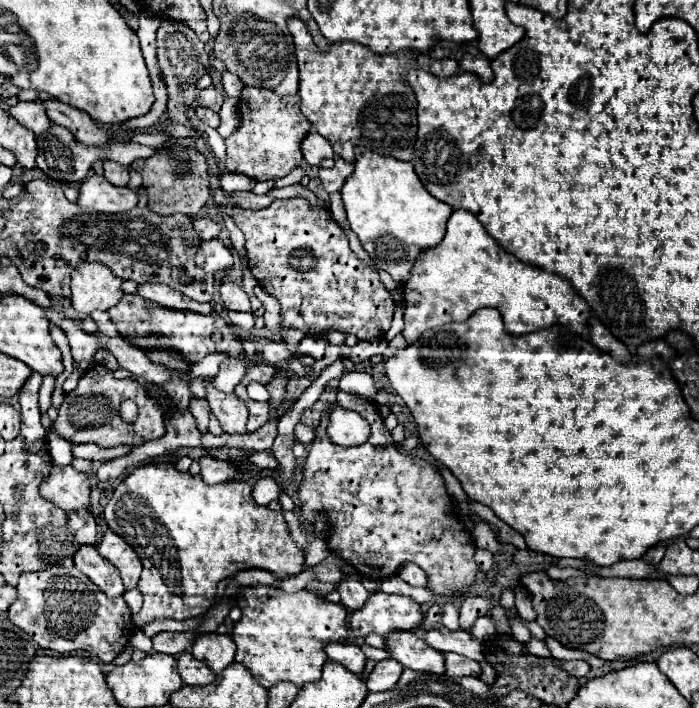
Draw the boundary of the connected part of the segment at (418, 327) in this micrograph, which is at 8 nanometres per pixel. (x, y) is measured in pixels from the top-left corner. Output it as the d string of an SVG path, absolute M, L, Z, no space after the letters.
M456 210L446 228L444 240L428 250L422 252L420 260L416 260L416 268L412 270L412 278L408 284L404 284L404 302L406 302L406 314L404 314L404 338L408 344L416 342L420 334L428 328L436 328L446 322L464 322L468 320L478 308L496 308L504 316L504 330L512 336L538 332L544 328L560 326L562 338L568 342L570 338L584 336L586 326L592 318L592 310L588 308L586 300L580 298L580 294L568 284L568 280L560 280L560 276L548 276L548 272L540 268L532 268L520 260L516 260L512 254L504 252L486 232L484 226L472 218L470 212Z

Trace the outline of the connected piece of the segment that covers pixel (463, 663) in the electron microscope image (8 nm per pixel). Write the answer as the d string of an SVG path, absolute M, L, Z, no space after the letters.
M444 654L446 656L446 674L452 678L462 678L462 676L476 676L480 678L482 670L478 662L472 662L464 656L456 656L456 654Z

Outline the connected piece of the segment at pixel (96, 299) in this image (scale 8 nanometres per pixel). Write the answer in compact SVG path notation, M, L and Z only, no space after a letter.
M84 262L72 272L72 308L84 314L94 310L108 310L116 306L124 296L120 284L122 280L116 280L108 266Z

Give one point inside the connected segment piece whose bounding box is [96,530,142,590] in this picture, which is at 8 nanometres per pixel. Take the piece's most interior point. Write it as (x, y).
(113, 548)

